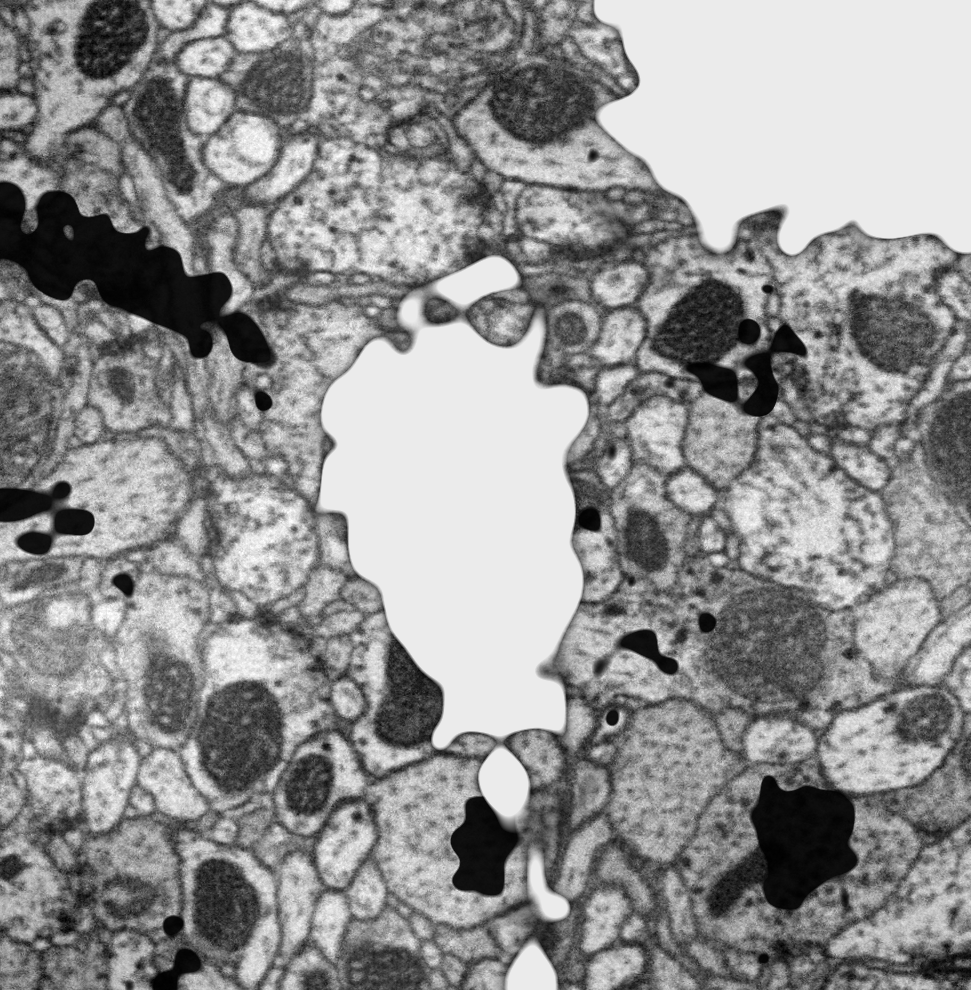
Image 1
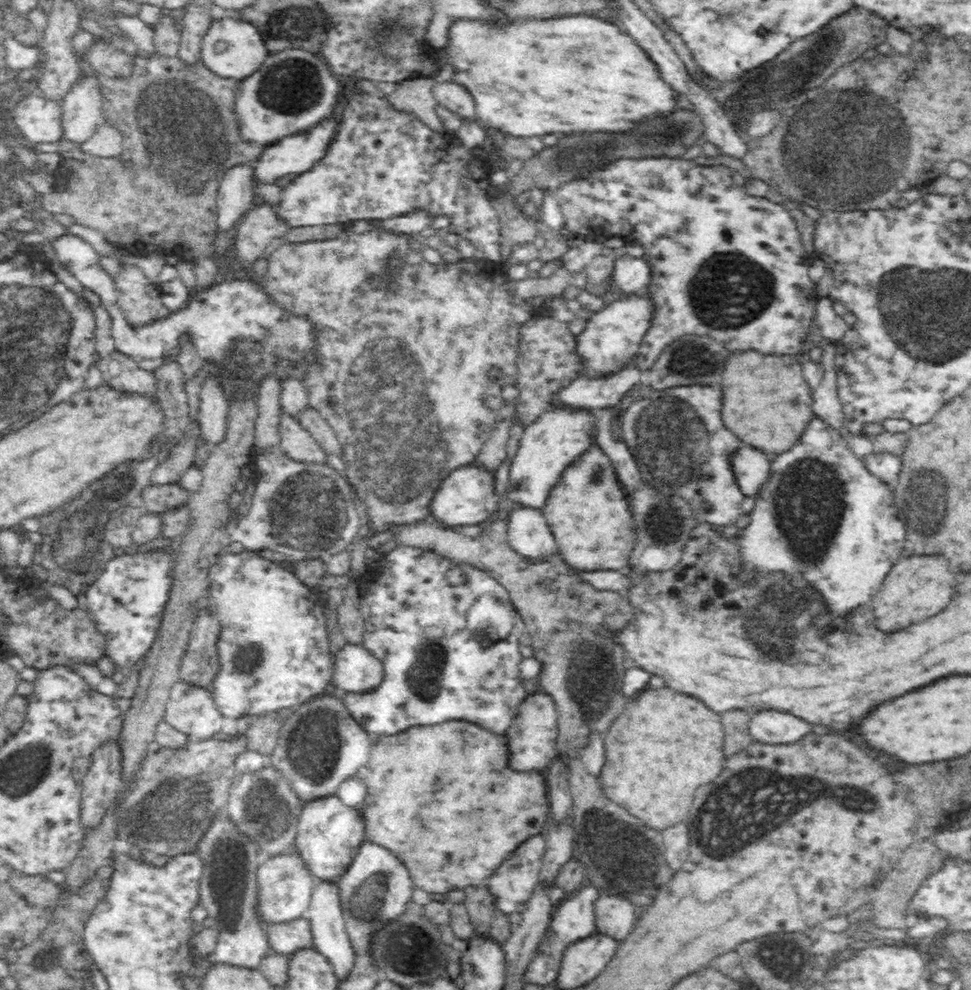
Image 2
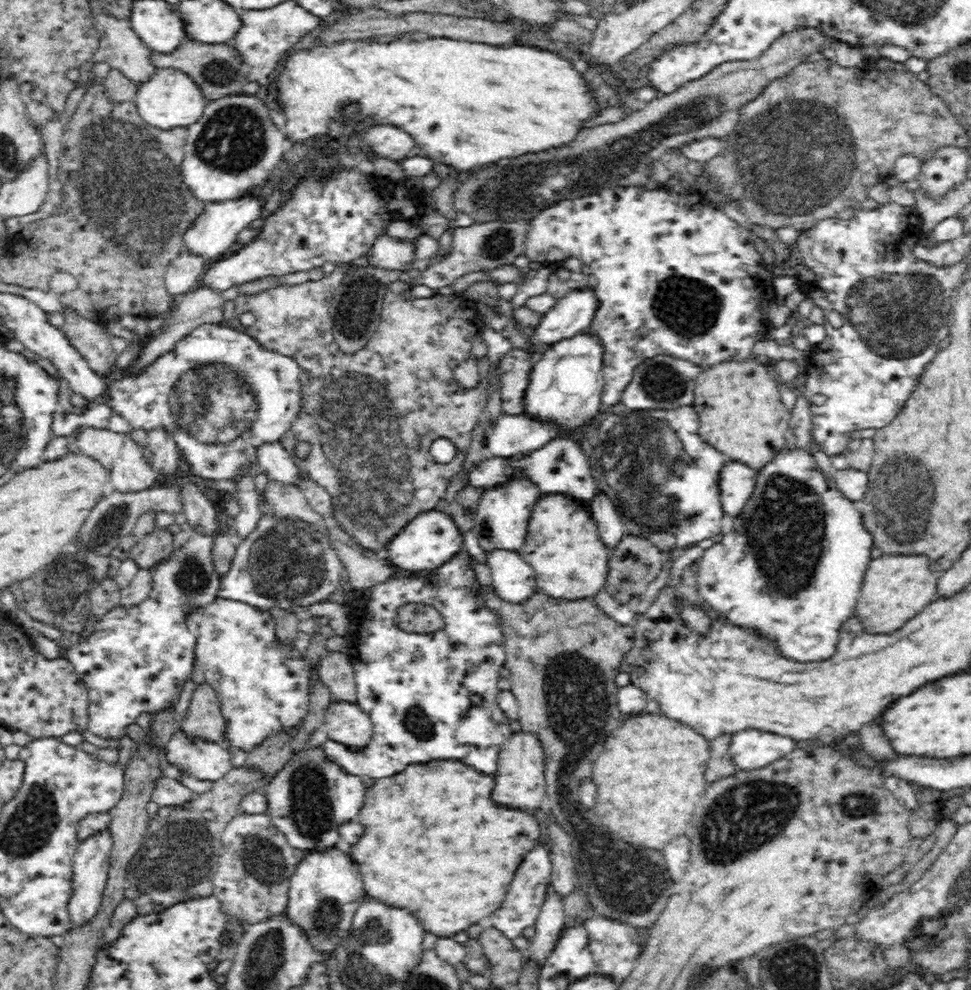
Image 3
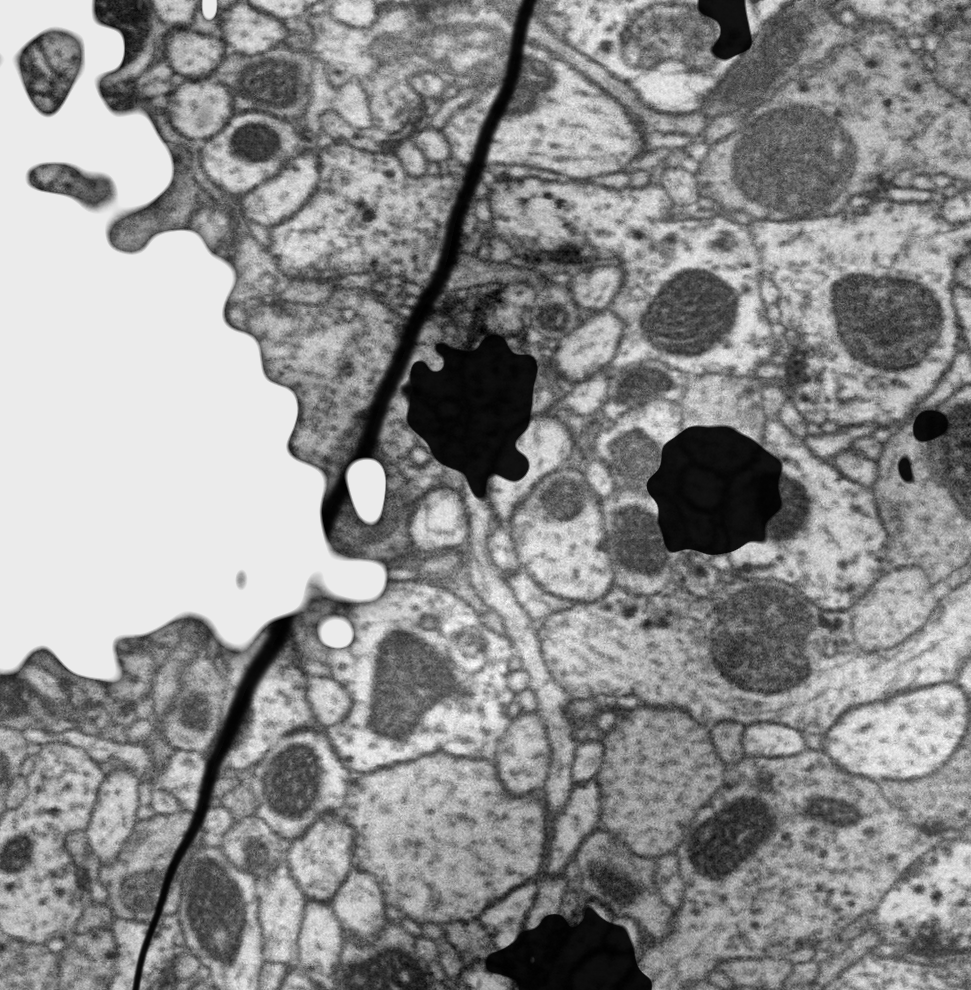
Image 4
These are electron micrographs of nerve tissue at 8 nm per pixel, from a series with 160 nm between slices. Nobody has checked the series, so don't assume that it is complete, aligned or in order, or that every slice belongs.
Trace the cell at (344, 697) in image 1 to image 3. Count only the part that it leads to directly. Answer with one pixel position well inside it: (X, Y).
(344, 723)

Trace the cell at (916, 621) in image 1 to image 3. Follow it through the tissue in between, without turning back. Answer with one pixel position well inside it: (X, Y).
(896, 587)

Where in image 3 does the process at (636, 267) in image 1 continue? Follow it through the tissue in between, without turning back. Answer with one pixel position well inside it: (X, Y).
(571, 315)

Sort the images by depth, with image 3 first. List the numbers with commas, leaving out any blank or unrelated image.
3, 2, 4, 1

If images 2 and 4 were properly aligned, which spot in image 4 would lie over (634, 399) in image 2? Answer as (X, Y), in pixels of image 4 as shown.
(596, 423)

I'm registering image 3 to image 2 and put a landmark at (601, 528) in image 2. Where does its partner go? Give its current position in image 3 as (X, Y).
(580, 557)

